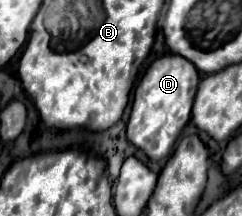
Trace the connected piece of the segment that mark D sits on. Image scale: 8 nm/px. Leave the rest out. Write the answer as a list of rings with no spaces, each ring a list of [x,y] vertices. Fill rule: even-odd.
[[[164,55],[152,61],[134,91],[134,103],[126,127],[128,141],[142,149],[154,161],[168,157],[176,143],[176,137],[190,119],[190,109],[198,83],[200,73],[190,61],[182,59],[180,55]]]

